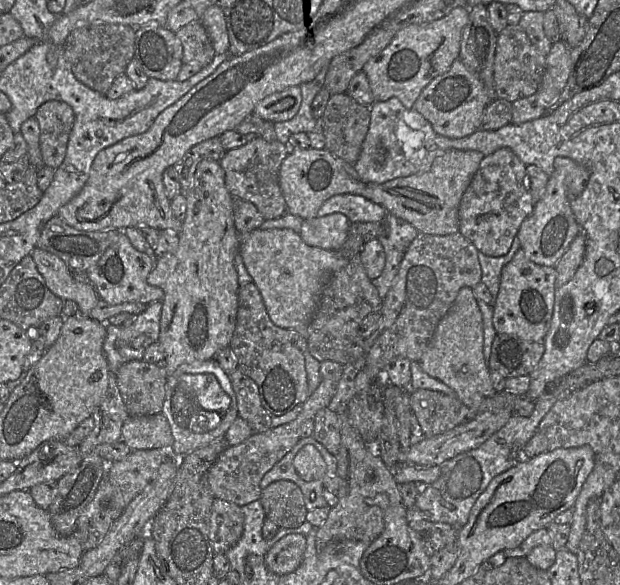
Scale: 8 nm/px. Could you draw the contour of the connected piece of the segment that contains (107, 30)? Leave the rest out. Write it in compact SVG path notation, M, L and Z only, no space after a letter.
M108 23L73 30L64 44L64 50L76 79L106 96L115 78L125 74L127 65L135 56L135 30L127 25Z

